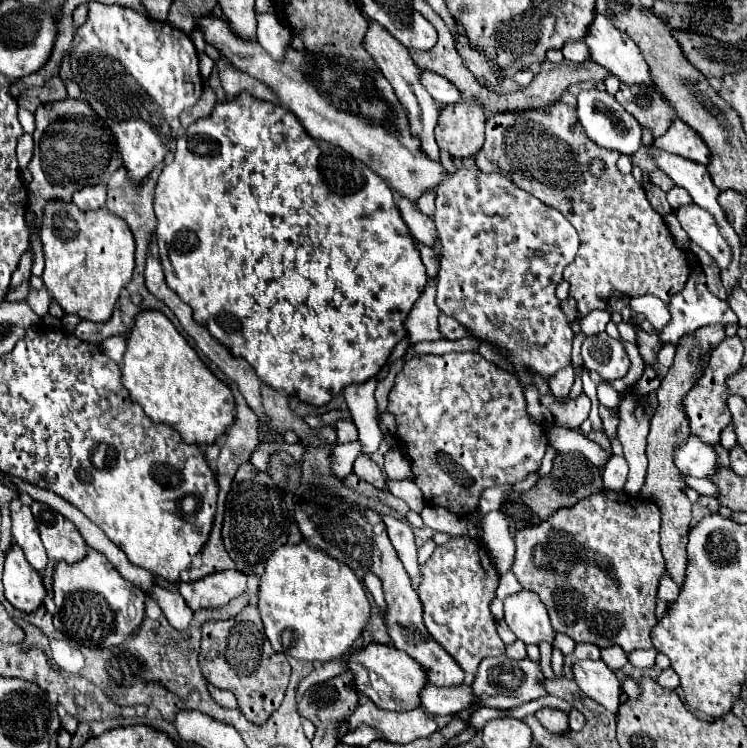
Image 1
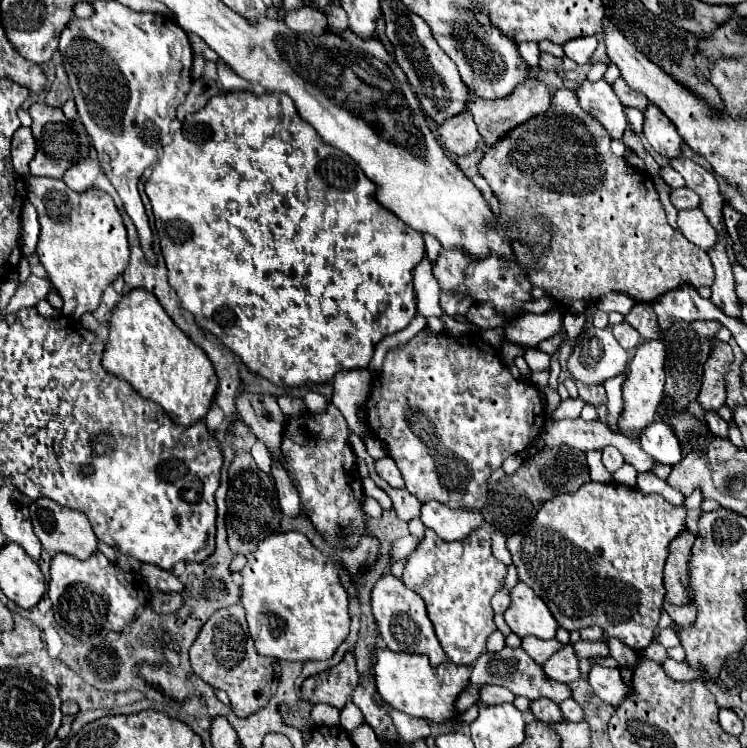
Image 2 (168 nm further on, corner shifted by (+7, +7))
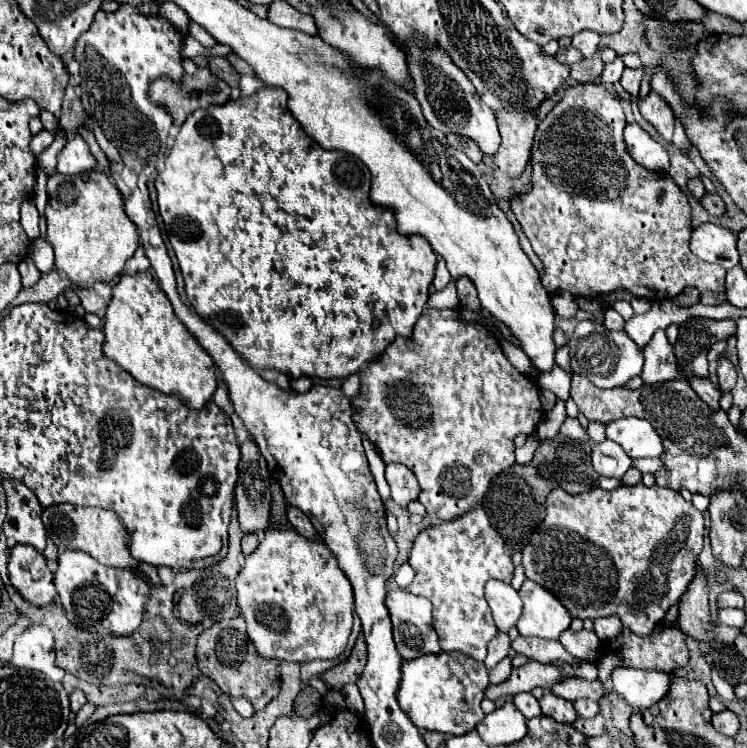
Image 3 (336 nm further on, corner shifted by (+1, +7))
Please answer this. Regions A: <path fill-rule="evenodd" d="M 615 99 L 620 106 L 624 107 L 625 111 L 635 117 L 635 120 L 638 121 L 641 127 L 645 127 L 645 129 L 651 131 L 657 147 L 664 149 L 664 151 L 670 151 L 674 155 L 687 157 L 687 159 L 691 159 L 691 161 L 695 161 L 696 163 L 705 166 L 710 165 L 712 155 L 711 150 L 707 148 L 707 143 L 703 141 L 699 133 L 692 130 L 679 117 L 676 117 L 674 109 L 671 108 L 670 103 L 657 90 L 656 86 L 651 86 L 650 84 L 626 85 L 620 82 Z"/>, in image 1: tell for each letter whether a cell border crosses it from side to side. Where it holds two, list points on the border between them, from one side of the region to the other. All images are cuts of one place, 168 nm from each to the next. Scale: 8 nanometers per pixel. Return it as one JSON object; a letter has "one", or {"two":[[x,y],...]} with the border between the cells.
{"A":{"two":[[676,117],[666,133],[655,138]]}}

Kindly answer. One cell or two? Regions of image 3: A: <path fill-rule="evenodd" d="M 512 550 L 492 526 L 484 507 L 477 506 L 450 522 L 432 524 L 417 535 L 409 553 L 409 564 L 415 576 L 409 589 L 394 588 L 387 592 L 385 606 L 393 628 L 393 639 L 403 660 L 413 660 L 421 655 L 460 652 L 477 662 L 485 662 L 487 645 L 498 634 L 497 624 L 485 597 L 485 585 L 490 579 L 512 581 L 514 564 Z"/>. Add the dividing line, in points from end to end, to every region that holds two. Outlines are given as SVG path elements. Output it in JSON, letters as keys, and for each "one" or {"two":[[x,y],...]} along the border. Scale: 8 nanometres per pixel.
{"A":{"two":[[408,591],[421,595],[430,602],[431,623],[442,650]]}}

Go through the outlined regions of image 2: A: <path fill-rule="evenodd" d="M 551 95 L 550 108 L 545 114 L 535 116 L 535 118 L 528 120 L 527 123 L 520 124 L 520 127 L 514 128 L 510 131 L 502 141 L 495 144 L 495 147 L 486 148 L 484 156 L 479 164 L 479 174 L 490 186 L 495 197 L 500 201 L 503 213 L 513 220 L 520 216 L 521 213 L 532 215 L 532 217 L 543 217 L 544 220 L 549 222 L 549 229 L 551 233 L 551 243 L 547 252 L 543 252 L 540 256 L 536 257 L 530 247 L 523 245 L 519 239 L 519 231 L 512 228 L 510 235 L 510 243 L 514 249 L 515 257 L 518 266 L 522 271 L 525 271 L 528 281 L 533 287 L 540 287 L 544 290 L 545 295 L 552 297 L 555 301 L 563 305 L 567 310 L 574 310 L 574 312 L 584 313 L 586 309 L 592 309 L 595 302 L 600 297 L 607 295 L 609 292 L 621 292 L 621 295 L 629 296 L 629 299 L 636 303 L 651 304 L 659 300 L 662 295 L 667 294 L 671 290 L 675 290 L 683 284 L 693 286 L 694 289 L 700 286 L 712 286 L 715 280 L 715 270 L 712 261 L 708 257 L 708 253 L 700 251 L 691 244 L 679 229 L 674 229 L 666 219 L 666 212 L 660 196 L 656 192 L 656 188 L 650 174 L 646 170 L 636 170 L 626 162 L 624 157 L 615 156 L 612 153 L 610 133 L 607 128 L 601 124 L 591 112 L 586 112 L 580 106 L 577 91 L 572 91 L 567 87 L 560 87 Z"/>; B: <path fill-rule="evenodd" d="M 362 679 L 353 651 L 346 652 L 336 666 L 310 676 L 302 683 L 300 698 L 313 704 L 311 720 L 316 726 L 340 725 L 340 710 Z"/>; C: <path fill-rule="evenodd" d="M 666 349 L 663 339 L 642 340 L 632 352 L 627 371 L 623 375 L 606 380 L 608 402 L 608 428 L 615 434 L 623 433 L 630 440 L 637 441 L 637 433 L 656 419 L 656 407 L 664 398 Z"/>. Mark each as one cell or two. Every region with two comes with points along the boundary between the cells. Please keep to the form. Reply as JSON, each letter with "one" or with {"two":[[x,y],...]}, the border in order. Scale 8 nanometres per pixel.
{"A":"one","B":{"two":[[313,705],[323,702],[339,710]]},"C":{"two":[[627,371],[621,383],[622,411],[618,422],[621,432]]}}

